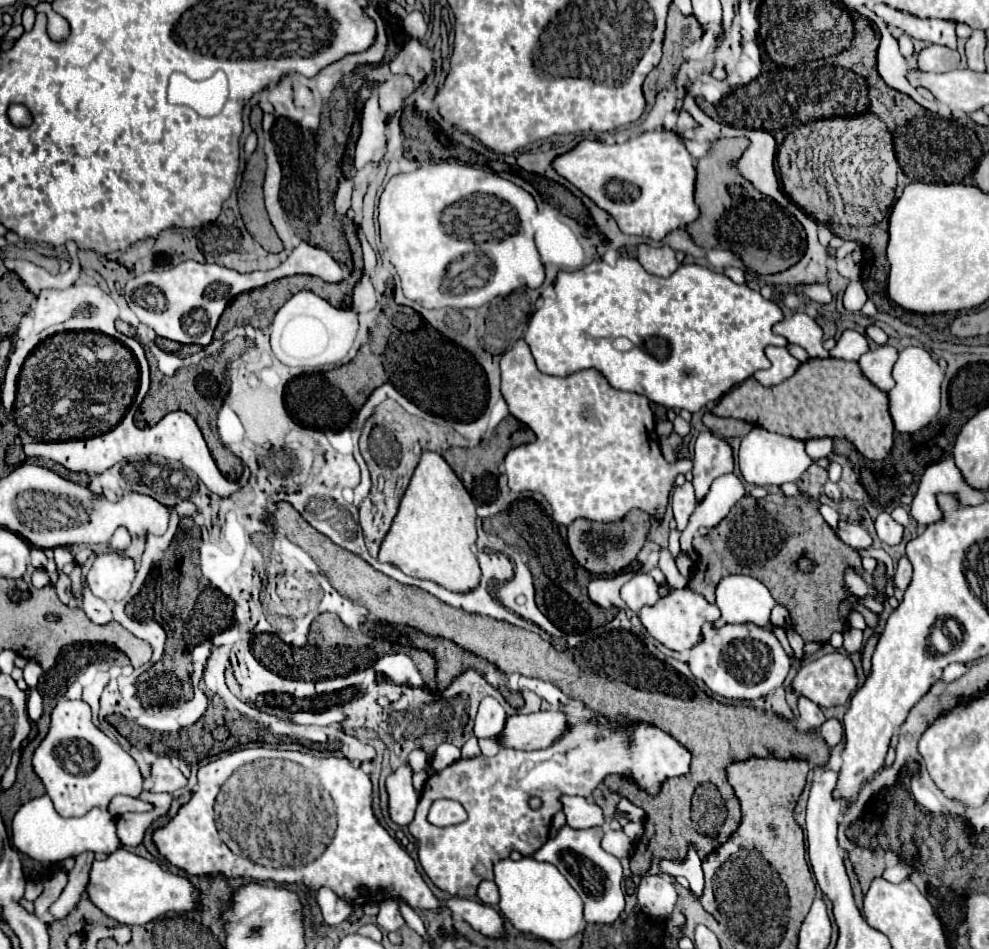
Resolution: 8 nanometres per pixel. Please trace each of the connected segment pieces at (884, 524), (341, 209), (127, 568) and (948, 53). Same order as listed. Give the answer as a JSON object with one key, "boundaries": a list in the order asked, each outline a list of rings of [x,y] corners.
{"boundaries":[[[[881,511],[875,519],[875,531],[879,535],[879,539],[887,545],[897,545],[901,543],[901,537],[903,537],[903,527],[887,513],[887,511]]],[[[343,179],[339,183],[339,191],[337,191],[337,197],[335,197],[335,209],[337,209],[337,215],[341,219],[351,209],[351,179]]],[[[99,553],[87,573],[87,583],[95,597],[121,601],[135,579],[135,561],[123,553]]],[[[931,45],[929,49],[923,49],[919,55],[919,65],[923,71],[931,73],[945,73],[961,67],[961,55],[953,49],[941,47],[941,45]]]]}

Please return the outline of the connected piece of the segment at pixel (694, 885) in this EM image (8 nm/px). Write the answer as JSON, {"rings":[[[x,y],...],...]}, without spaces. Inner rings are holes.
{"rings":[[[689,847],[689,853],[687,853],[687,861],[685,863],[673,863],[673,861],[661,861],[661,869],[665,873],[671,873],[671,875],[683,875],[689,885],[691,885],[691,891],[701,897],[703,895],[703,887],[705,887],[705,877],[703,877],[703,867],[701,867],[701,859],[697,857],[697,853],[693,851],[693,847]]]}

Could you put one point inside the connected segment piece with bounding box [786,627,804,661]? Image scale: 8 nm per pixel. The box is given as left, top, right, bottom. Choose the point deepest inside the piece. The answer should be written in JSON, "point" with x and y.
{"point":[796,642]}

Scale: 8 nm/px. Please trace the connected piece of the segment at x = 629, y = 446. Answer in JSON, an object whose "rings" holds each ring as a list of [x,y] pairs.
{"rings":[[[523,339],[501,357],[501,393],[509,411],[519,413],[525,425],[539,435],[537,441],[505,457],[509,487],[515,493],[541,493],[553,509],[553,519],[561,525],[579,517],[613,523],[631,509],[647,513],[651,523],[661,523],[679,471],[661,455],[647,397],[613,389],[593,369],[569,377],[545,375],[537,369]]]}

